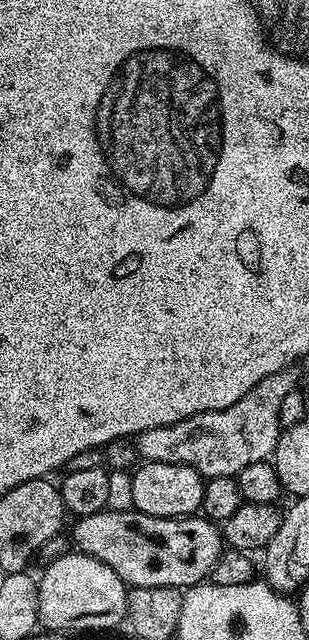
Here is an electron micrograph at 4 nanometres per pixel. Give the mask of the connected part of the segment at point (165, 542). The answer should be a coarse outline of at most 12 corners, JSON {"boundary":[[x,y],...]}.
{"boundary":[[203,515],[79,517],[75,551],[132,588],[207,581],[226,545]]}

